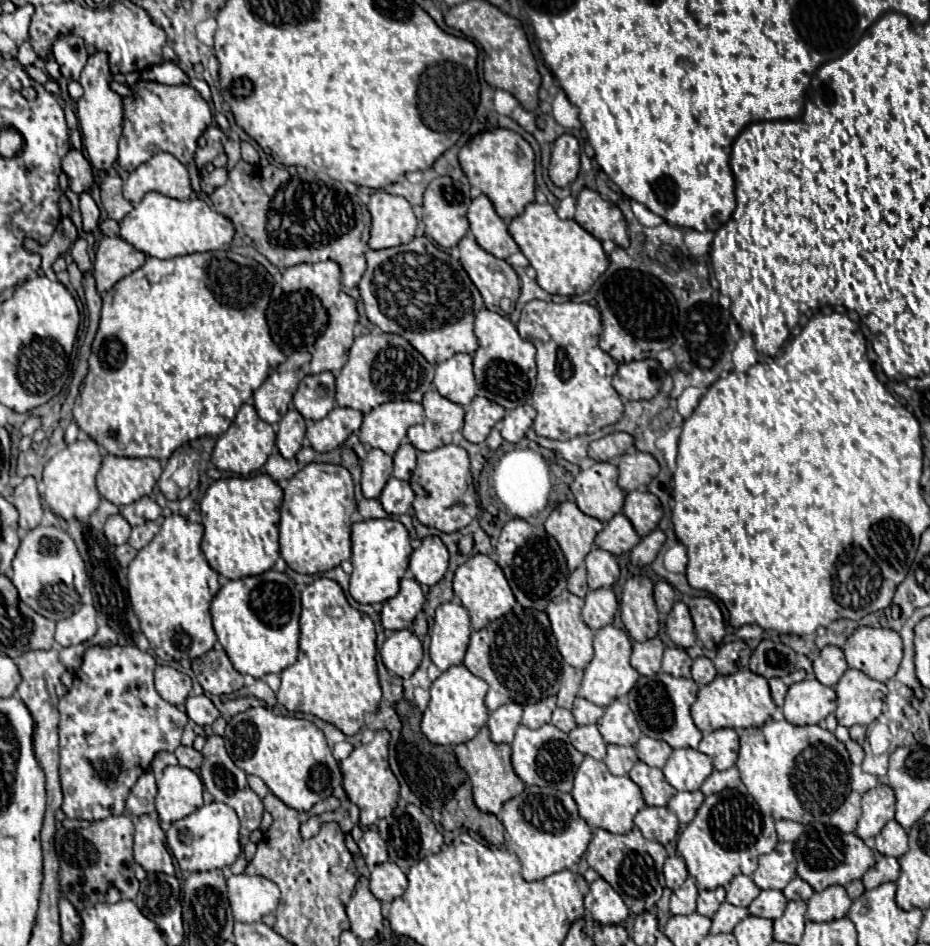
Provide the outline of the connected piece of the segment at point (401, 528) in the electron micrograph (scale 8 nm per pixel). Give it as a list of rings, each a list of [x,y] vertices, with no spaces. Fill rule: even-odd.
[[[394,518],[364,520],[352,524],[352,564],[354,572],[350,576],[350,594],[360,604],[386,602],[398,594],[400,578],[408,568],[412,554],[410,534],[406,526]]]

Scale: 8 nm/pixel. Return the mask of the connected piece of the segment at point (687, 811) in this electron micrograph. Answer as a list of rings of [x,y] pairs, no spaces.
[[[696,790],[696,792],[678,792],[668,802],[668,808],[678,816],[678,820],[682,824],[690,824],[702,802],[704,802],[704,794],[700,790]]]

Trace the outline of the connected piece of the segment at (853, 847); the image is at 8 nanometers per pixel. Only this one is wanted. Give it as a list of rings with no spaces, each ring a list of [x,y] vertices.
[[[810,824],[796,840],[794,854],[798,860],[798,876],[806,880],[816,892],[834,884],[846,886],[852,880],[862,878],[864,872],[874,864],[872,850],[856,834],[844,834],[830,824]]]

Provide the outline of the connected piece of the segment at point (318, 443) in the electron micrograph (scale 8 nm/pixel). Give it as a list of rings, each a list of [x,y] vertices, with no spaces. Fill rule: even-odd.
[[[338,406],[322,420],[308,422],[306,438],[316,452],[330,452],[342,446],[350,434],[359,430],[362,418],[362,412]]]

